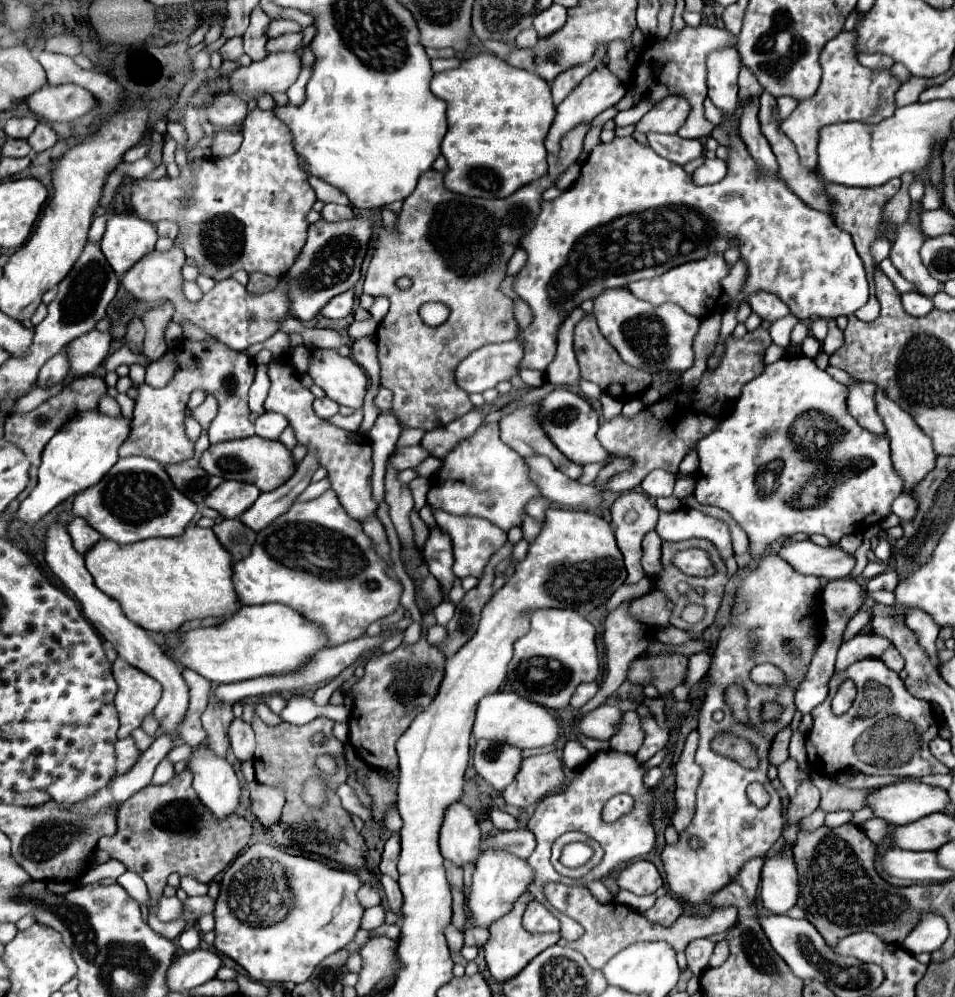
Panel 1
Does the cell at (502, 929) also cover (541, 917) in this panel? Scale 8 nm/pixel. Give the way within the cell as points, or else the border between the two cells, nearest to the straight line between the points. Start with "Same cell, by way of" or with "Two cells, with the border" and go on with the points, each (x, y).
Two cells, with the border (534, 899), (531, 900), (531, 903), (527, 904), (527, 909), (523, 914), (523, 928), (533, 934), (557, 932)

